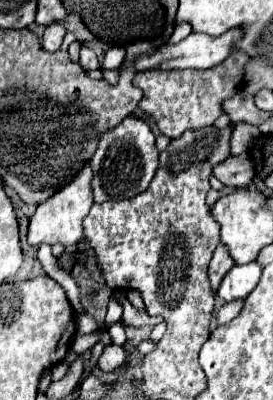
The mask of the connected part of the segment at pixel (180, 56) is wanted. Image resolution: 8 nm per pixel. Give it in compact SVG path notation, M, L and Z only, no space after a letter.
M237 28L225 32L219 38L211 38L205 34L189 34L179 44L161 46L149 54L139 56L133 66L135 72L145 70L177 70L177 68L213 68L221 64L231 52L233 42L241 36Z

